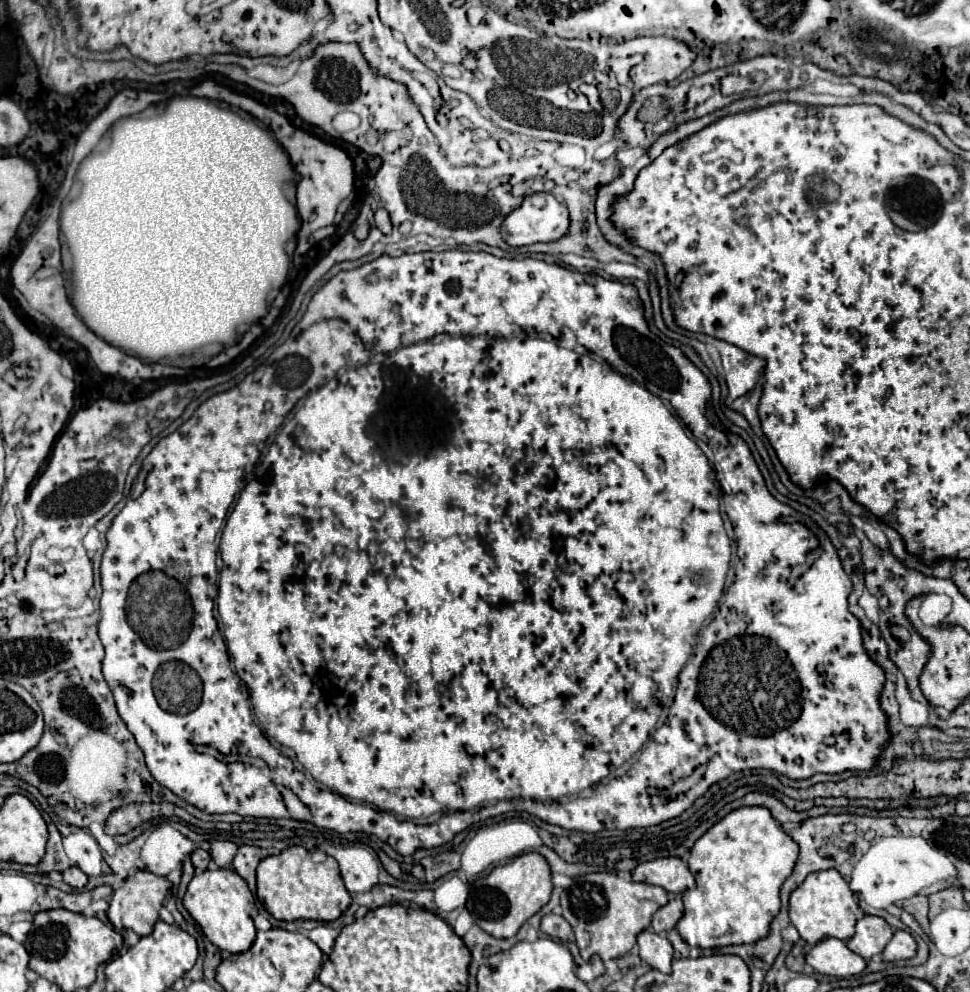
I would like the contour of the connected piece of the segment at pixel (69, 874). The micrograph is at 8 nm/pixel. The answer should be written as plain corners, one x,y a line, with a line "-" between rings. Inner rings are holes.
68,867
68,871
64,871
62,875
64,875
64,881
66,881
70,887
78,887
78,889
84,887
86,881
88,881
86,873
80,871
78,867

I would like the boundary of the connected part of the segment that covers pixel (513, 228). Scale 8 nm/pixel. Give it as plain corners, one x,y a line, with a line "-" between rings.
532,193
516,207
516,211
510,211
502,223
502,231
508,235
506,243
512,247
518,245
530,245
540,241
554,241
560,239
568,231
568,209
562,201
558,201
552,193

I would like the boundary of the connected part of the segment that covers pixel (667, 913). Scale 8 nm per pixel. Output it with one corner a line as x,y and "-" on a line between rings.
674,899
670,901
670,905
664,905
656,911
654,919
652,919
652,931
656,933
668,933
670,929
674,929
674,925
678,923
678,919
682,917
682,901

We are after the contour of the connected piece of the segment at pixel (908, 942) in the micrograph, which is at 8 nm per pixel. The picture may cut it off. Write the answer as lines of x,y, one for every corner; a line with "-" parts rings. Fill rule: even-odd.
896,931
890,943
882,951
884,961
900,961
900,959
910,959
914,955
916,955
916,941
908,931

